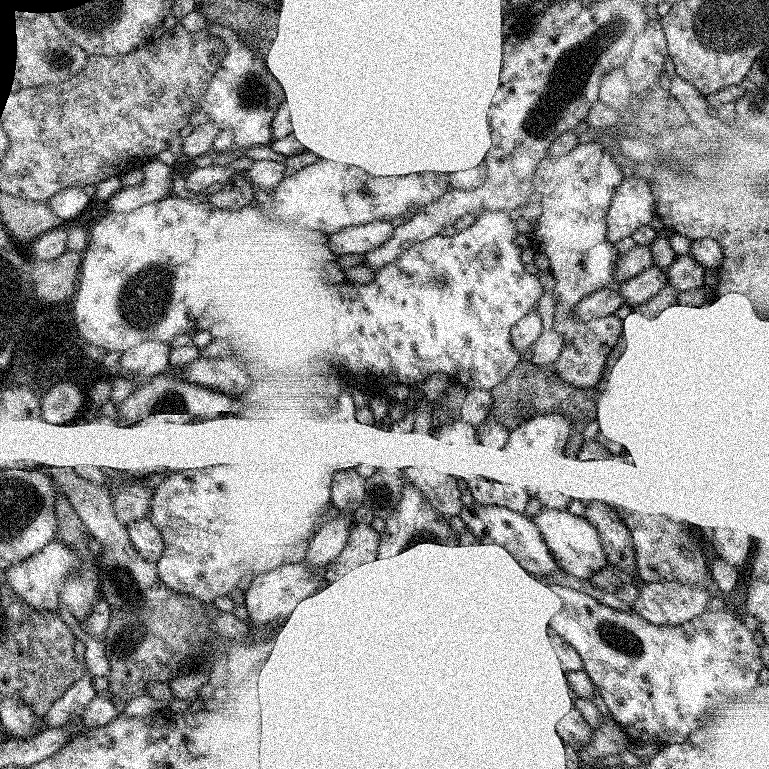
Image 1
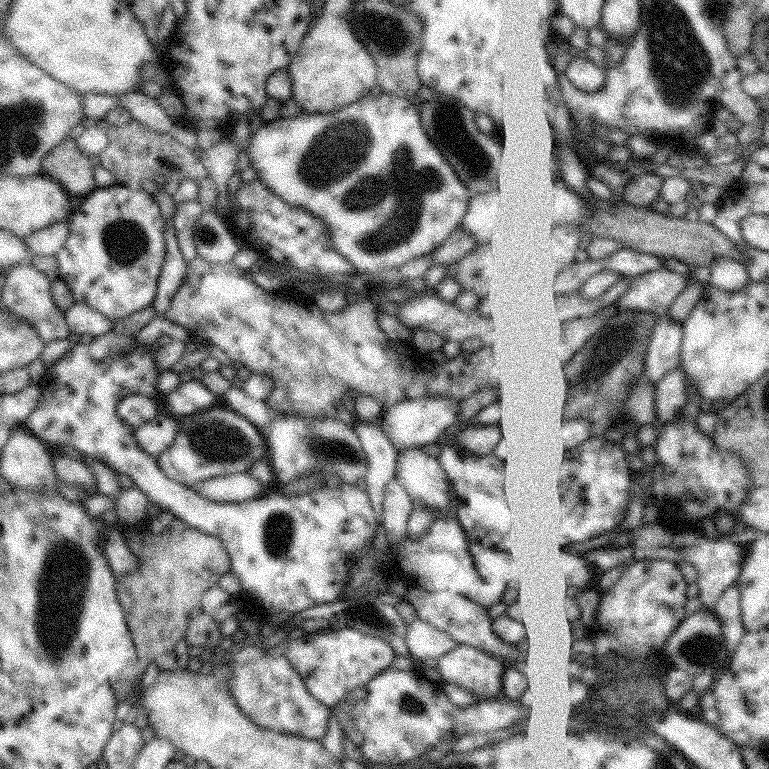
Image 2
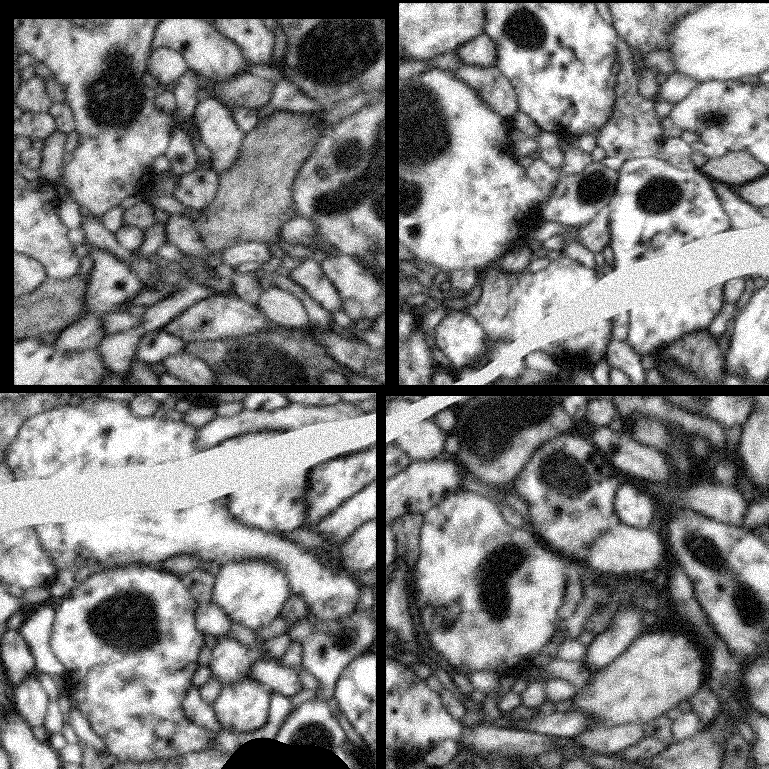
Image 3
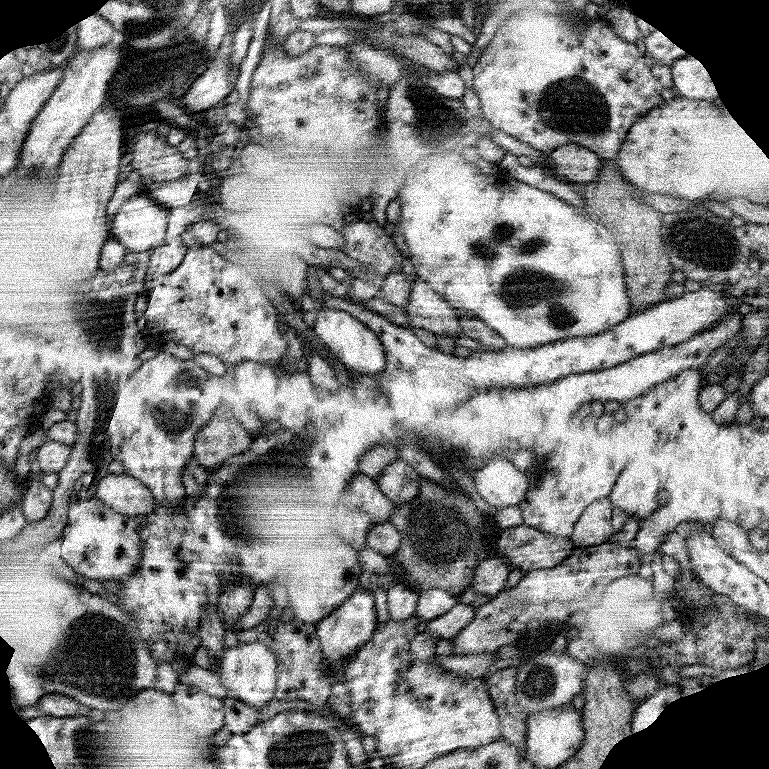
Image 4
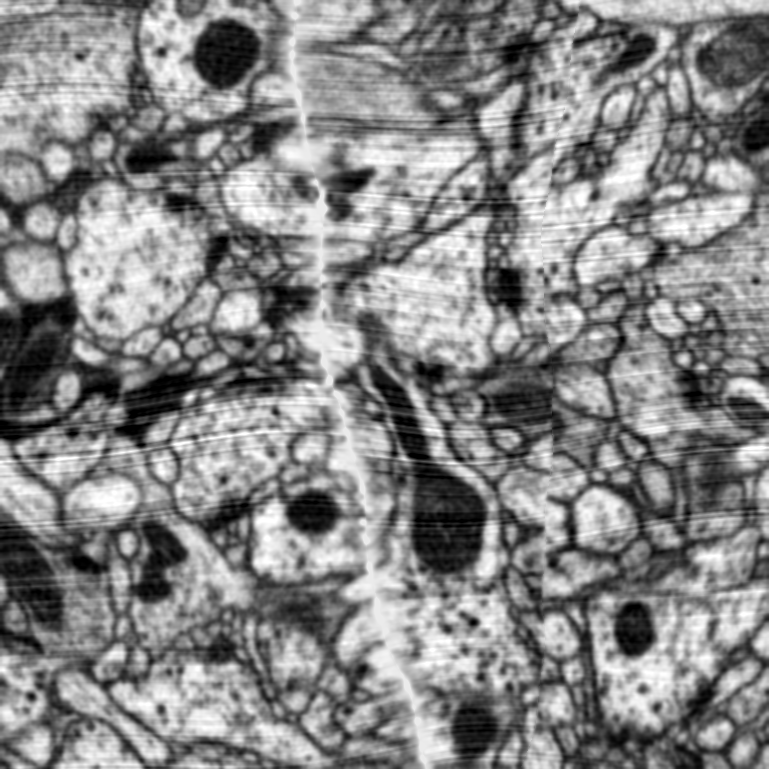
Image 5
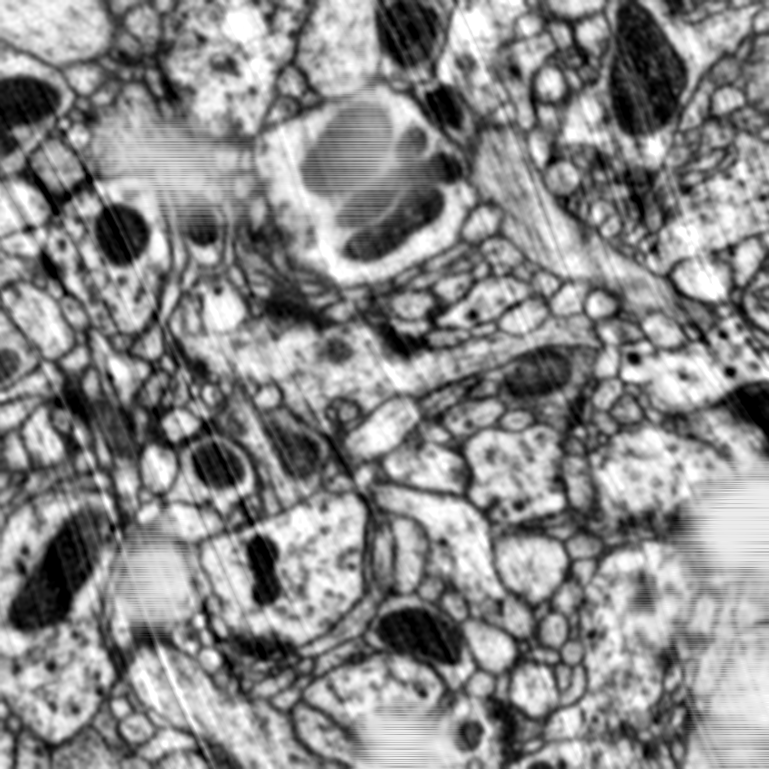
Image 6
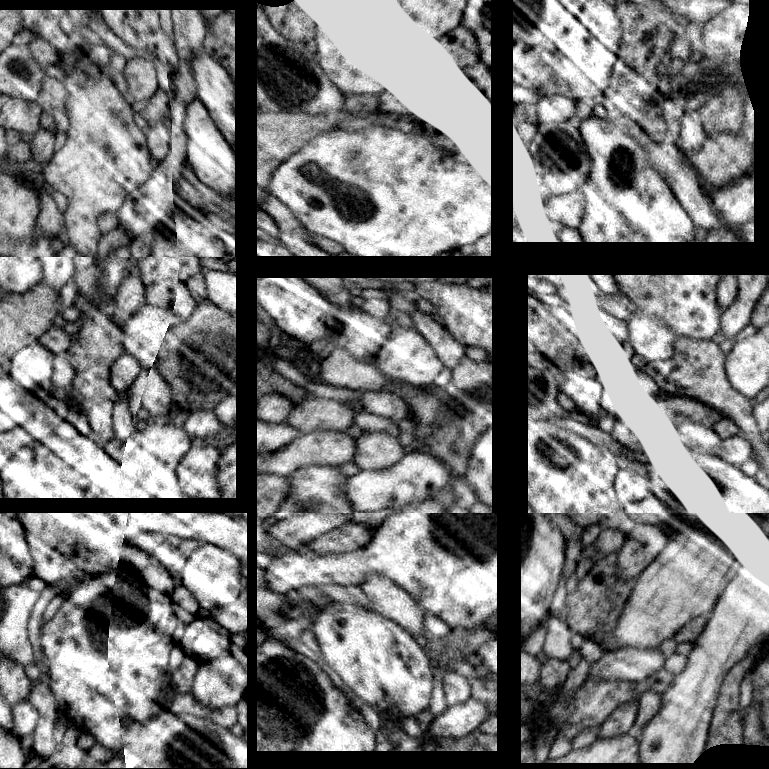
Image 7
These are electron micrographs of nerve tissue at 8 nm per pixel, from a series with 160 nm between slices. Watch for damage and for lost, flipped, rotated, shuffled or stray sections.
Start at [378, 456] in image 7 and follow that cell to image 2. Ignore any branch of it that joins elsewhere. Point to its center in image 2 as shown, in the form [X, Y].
[418, 424]

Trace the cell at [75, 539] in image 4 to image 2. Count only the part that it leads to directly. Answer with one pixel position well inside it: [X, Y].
[331, 663]

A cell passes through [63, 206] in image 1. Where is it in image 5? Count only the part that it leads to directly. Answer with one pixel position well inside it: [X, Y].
[60, 161]

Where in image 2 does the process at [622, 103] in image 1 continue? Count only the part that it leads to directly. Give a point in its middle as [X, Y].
[618, 16]

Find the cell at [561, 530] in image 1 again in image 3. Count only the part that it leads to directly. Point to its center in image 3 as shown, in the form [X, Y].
[275, 497]

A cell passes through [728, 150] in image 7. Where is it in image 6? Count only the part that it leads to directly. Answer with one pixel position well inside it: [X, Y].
[60, 171]

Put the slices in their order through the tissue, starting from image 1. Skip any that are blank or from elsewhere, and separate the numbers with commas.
1, 5, 4, 7, 3, 6, 2

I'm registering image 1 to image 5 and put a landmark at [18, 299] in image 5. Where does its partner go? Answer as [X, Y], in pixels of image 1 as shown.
[14, 302]

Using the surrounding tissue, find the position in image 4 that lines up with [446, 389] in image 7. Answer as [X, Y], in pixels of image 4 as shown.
[315, 321]

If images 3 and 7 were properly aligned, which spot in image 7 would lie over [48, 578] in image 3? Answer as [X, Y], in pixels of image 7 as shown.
[44, 578]

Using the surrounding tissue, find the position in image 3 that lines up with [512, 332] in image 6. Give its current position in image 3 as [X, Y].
[292, 321]

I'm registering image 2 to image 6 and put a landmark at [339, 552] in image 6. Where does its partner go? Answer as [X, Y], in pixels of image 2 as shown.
[353, 532]

